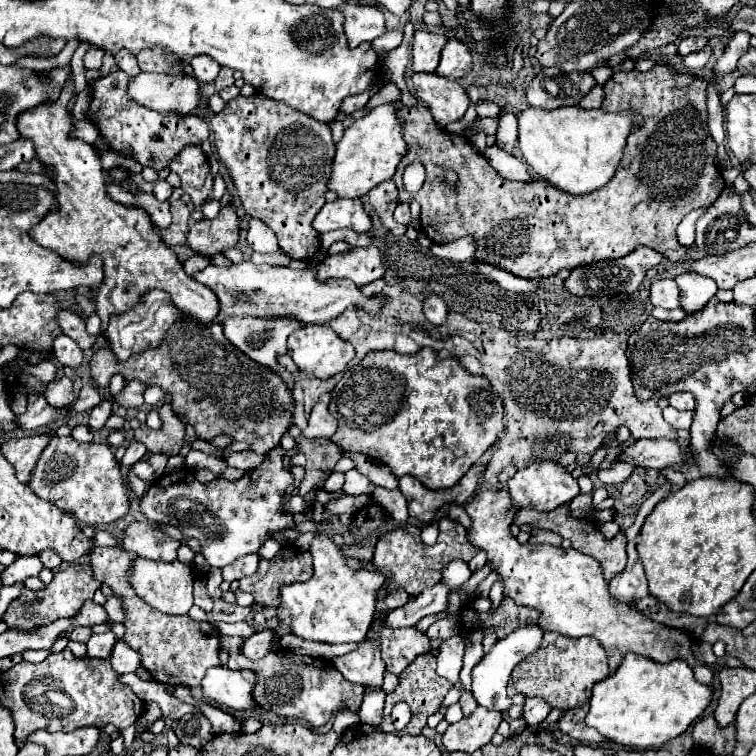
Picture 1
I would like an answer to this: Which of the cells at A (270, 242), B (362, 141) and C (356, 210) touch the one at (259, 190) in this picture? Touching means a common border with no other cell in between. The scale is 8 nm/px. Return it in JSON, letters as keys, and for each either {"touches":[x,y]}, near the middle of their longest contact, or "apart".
{"A":{"touches":[268,227]},"B":{"touches":[330,167]},"C":{"touches":[315,217]}}

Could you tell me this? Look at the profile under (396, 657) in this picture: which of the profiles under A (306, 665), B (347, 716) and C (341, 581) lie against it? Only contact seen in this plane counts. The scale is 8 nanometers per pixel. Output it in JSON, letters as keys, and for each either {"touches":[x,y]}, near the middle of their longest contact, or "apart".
{"A":"apart","B":"apart","C":{"touches":[370,624]}}

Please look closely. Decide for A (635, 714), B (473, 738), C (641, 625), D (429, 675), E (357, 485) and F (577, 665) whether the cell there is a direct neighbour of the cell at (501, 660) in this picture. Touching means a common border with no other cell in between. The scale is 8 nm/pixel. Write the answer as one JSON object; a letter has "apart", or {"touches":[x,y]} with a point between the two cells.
{"A":"apart","B":{"touches":[488,709]},"C":{"touches":[541,627]},"D":"apart","E":"apart","F":{"touches":[528,656]}}

